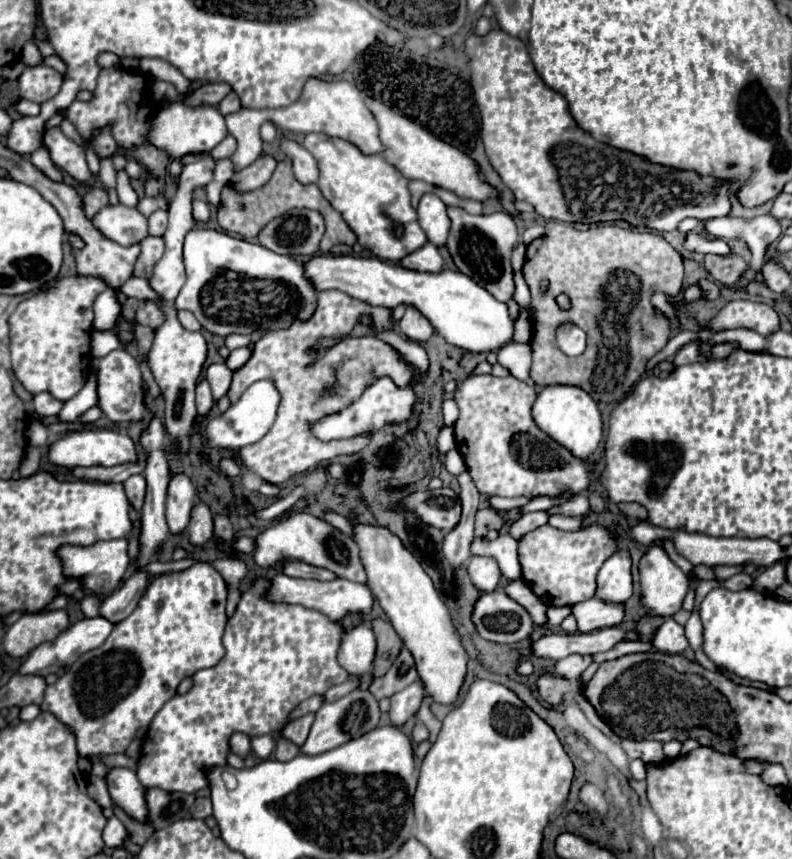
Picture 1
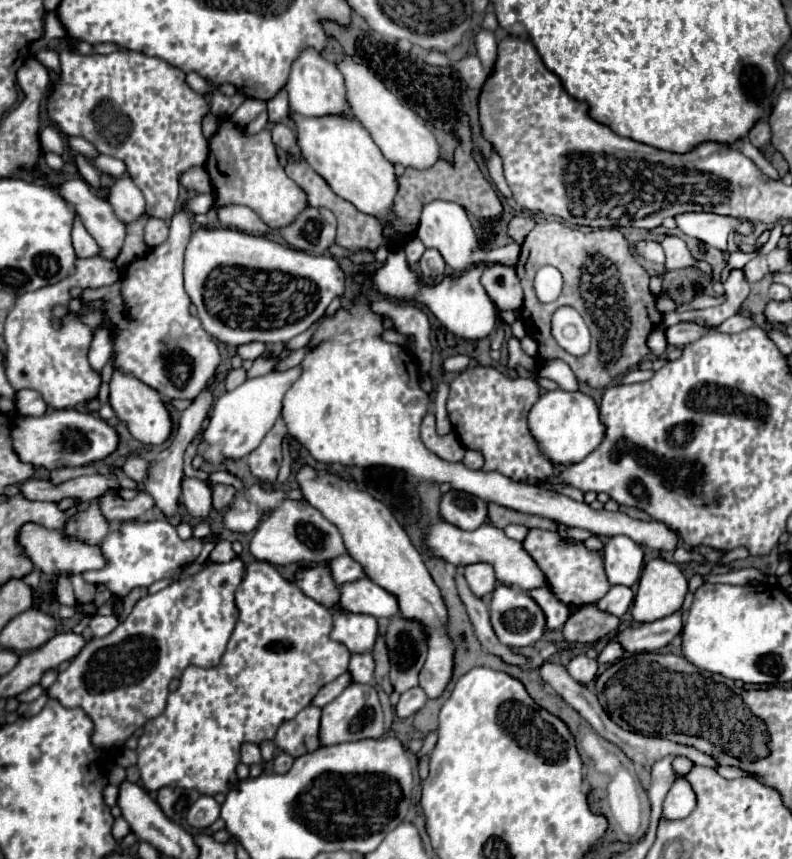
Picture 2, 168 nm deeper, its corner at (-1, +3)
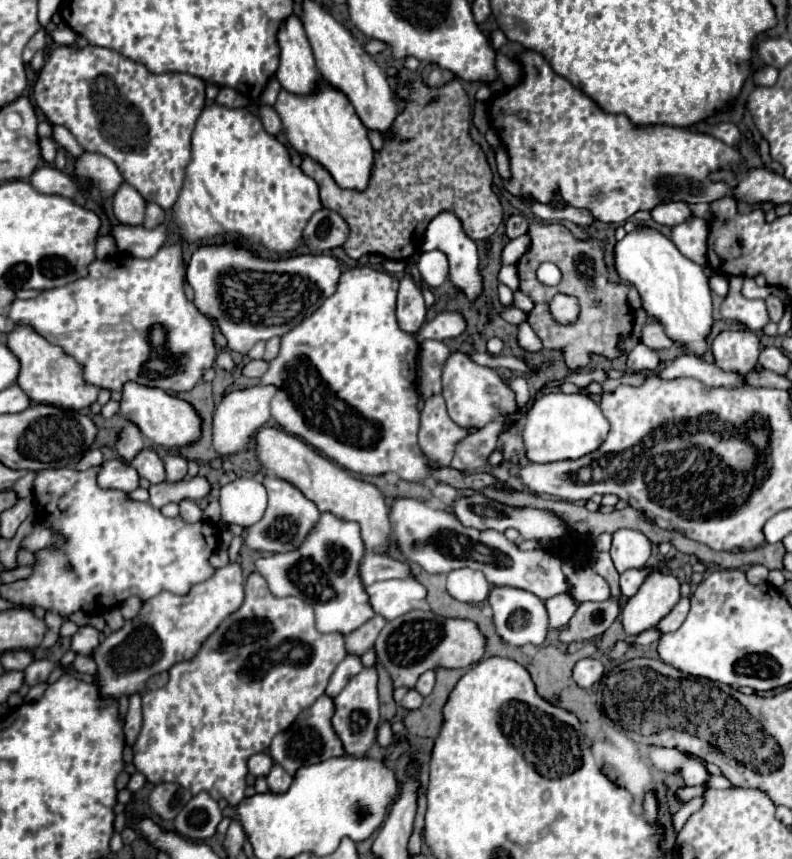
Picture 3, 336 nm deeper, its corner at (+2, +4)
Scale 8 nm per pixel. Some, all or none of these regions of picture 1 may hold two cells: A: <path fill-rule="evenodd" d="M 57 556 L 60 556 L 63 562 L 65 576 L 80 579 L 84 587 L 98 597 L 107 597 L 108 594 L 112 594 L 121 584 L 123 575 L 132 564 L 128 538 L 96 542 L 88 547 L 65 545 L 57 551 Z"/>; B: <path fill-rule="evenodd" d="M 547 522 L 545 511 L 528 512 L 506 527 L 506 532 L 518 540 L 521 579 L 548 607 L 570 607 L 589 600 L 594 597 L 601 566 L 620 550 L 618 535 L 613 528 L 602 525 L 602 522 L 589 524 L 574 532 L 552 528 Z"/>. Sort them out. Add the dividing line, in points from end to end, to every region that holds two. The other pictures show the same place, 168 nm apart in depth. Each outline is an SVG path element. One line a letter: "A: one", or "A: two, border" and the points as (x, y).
A: one
B: two, border (546, 523), (531, 529), (518, 541)

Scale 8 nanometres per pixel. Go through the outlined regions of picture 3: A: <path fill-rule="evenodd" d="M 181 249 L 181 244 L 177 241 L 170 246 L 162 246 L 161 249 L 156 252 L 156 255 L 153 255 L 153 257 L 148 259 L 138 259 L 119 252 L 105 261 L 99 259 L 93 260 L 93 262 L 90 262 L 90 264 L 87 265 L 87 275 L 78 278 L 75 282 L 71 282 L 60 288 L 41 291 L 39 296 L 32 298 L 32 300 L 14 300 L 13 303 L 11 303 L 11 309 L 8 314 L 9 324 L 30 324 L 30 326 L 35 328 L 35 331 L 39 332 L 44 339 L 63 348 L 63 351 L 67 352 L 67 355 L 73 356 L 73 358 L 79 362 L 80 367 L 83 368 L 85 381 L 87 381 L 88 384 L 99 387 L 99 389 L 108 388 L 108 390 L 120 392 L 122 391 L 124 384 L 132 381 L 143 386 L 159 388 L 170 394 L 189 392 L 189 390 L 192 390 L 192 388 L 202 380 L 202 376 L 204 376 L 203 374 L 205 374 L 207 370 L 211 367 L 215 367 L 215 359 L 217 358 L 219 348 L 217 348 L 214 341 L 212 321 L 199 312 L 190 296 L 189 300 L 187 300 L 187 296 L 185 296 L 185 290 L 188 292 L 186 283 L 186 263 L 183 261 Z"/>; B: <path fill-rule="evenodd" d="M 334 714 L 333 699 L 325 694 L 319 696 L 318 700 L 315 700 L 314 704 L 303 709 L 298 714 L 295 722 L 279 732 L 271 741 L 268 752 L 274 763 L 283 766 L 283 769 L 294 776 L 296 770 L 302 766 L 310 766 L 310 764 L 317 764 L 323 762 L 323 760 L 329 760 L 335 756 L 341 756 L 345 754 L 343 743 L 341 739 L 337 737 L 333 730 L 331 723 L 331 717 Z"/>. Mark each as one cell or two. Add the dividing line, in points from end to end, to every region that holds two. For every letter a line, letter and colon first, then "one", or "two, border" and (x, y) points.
A: one
B: one

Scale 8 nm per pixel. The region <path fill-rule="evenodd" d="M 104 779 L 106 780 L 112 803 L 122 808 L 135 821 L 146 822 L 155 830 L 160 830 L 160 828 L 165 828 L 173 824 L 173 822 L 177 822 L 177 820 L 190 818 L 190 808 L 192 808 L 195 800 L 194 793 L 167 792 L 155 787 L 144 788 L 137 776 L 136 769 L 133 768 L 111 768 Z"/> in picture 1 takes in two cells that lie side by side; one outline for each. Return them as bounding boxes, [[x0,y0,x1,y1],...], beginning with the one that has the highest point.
[[104,767,146,822],[146,788,195,830]]

